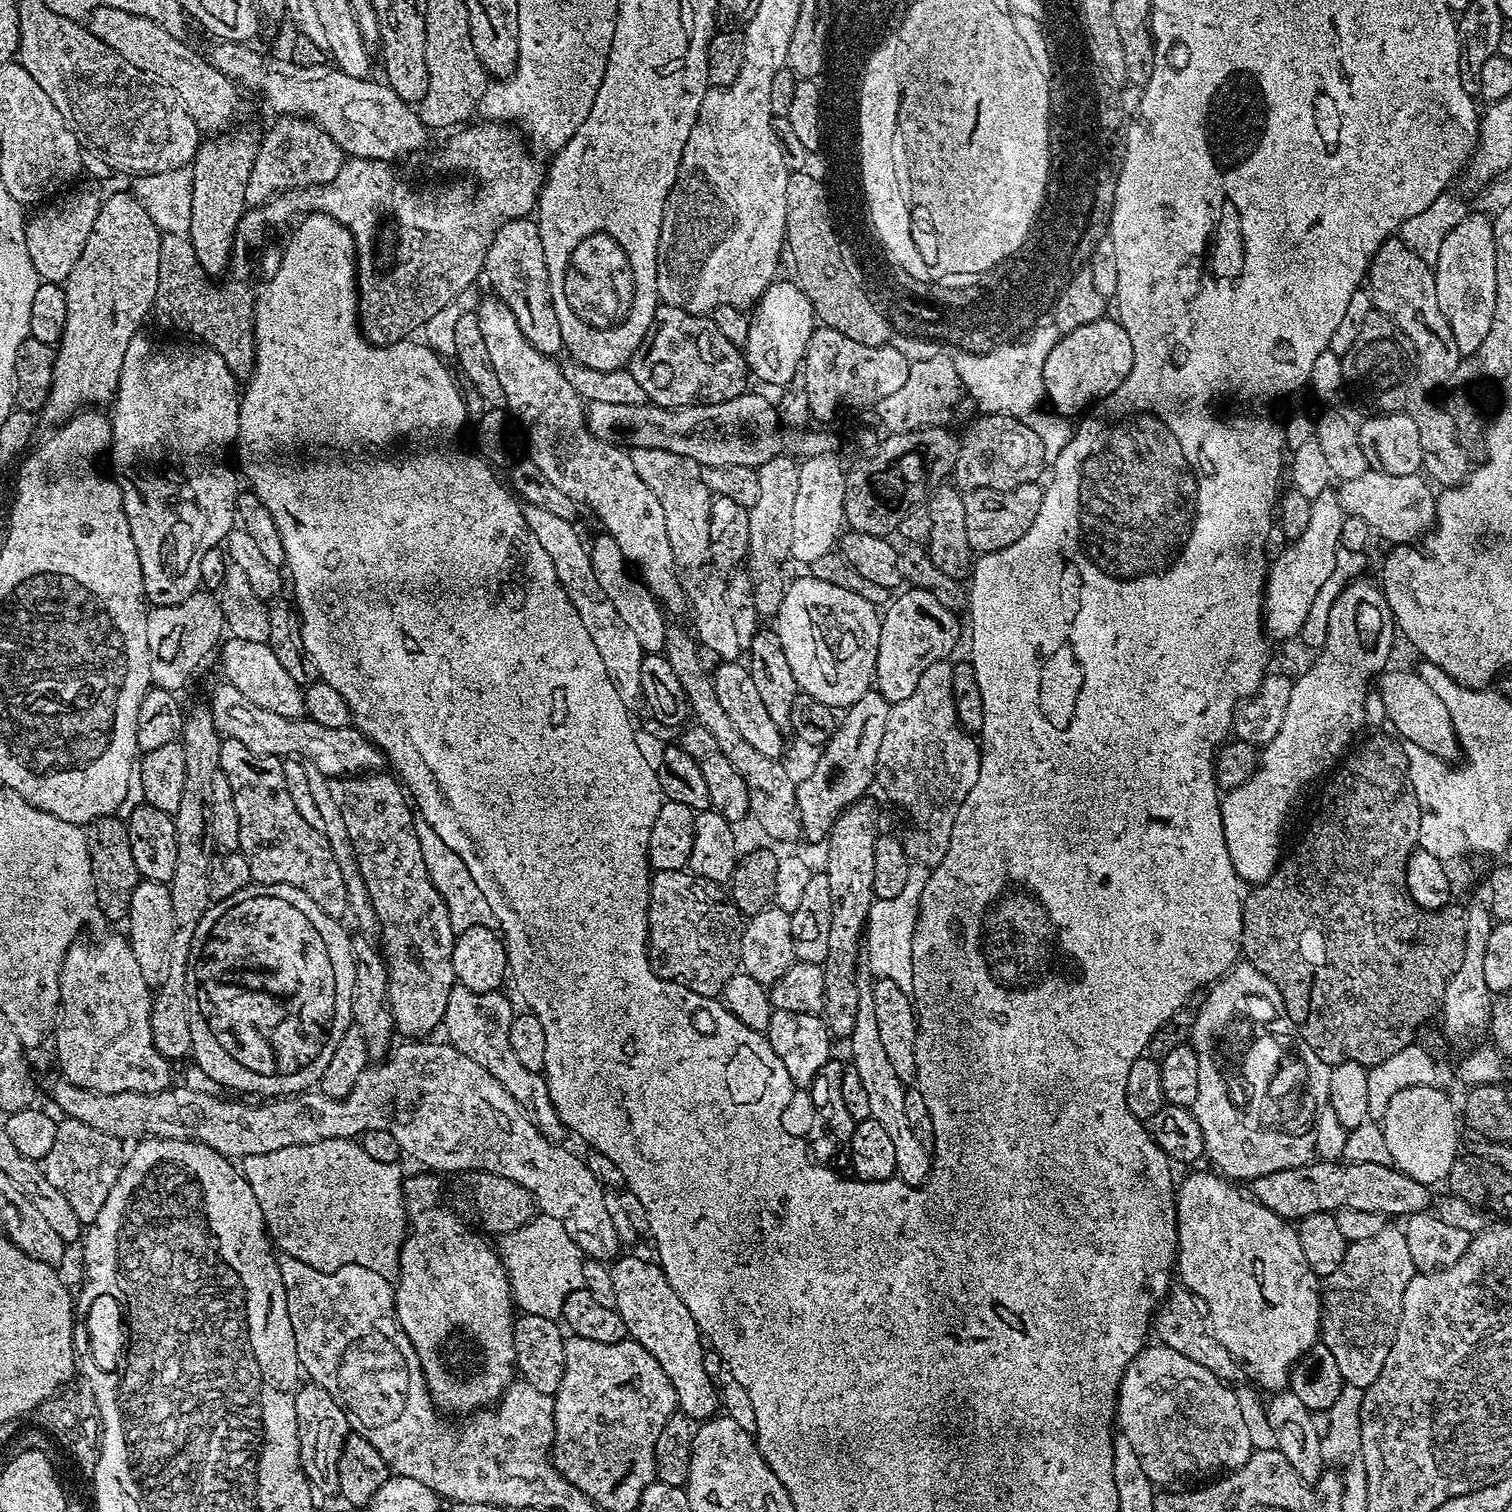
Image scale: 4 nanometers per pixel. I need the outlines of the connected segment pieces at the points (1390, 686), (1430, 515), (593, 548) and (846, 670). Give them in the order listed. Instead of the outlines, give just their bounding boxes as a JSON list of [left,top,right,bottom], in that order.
[[1378,670,1461,761],[1338,469,1436,546],[590,534,669,654],[774,574,880,710]]

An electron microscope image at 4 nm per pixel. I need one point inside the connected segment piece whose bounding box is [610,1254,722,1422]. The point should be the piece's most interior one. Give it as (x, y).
(654, 1315)

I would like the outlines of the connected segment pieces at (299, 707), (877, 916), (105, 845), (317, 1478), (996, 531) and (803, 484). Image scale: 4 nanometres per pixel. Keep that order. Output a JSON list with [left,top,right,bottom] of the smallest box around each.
[[218,638,305,719],[866,863,930,993],[86,815,142,921],[294,1382,350,1497],[963,483,1044,553],[789,455,846,566]]

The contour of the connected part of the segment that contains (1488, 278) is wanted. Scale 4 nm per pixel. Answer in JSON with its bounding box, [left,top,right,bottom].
[1434,214,1498,357]

